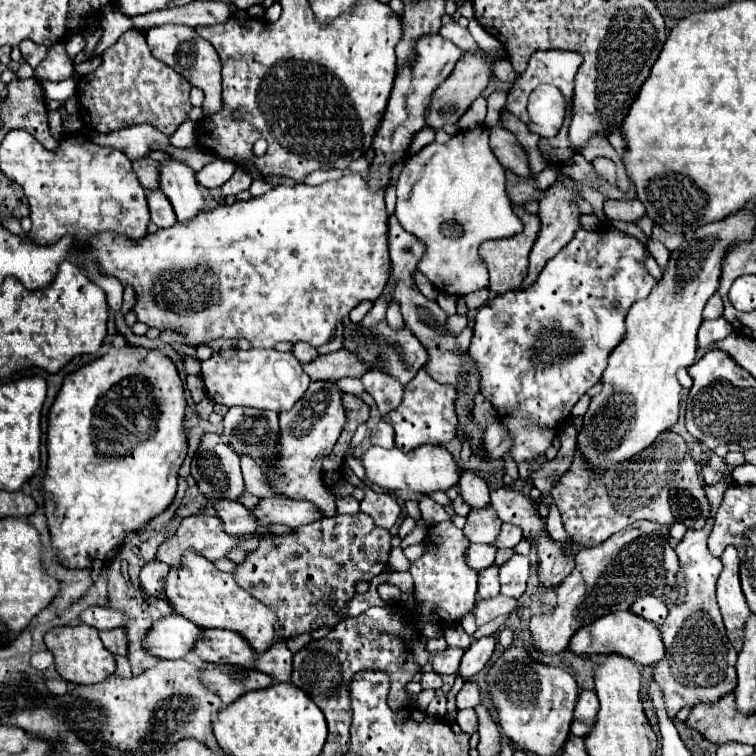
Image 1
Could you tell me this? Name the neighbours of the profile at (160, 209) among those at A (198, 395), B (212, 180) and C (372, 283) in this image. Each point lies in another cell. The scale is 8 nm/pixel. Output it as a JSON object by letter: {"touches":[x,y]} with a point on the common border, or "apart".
{"A":"apart","B":"apart","C":{"touches":[168,227]}}

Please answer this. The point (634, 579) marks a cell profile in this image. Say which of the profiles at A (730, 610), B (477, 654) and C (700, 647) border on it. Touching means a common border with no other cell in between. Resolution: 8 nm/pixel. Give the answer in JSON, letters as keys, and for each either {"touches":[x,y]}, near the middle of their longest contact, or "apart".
{"A":"apart","B":"apart","C":{"touches":[677,558]}}

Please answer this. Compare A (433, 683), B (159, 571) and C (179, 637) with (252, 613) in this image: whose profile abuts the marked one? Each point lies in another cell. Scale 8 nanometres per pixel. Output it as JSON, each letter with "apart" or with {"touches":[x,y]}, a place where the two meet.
{"A":"apart","B":{"touches":[164,583]},"C":{"touches":[190,620]}}

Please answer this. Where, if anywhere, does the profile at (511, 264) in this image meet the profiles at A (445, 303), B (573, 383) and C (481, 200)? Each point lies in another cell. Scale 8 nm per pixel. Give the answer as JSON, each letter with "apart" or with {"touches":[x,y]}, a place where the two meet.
{"A":"apart","B":{"touches":[510,291]},"C":{"touches":[499,239]}}

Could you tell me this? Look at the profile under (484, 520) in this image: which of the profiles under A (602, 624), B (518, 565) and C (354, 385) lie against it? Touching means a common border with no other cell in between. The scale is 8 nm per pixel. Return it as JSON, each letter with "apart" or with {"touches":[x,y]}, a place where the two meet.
{"A":"apart","B":"apart","C":"apart"}

